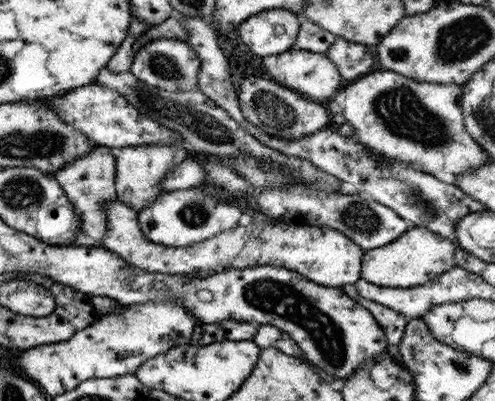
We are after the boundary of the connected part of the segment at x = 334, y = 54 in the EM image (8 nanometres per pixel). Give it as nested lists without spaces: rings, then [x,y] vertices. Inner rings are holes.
[[[336,38],[324,55],[335,64],[344,83],[356,81],[377,69],[373,48],[346,39]]]

